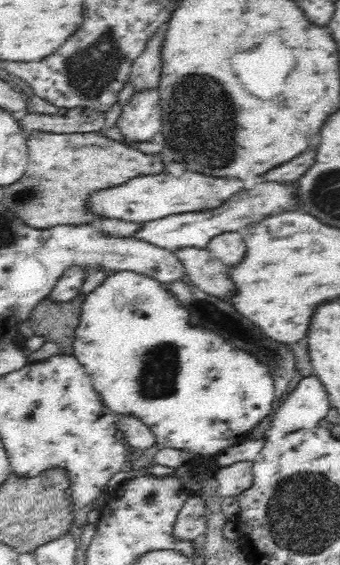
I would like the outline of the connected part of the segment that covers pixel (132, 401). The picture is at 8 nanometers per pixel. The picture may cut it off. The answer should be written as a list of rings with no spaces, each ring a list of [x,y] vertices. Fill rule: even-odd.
[[[120,271],[112,276],[106,276],[98,287],[87,293],[86,299],[81,305],[81,316],[75,329],[75,340],[73,343],[74,357],[94,378],[94,386],[96,386],[96,390],[98,390],[102,400],[104,400],[104,404],[116,414],[134,412],[134,414],[140,416],[146,422],[146,425],[153,429],[159,448],[172,447],[174,449],[187,450],[193,454],[208,456],[214,455],[218,451],[225,451],[228,447],[247,442],[251,438],[252,431],[270,415],[270,411],[274,407],[274,401],[276,401],[274,363],[261,360],[254,352],[246,351],[246,348],[222,339],[214,331],[208,331],[208,329],[202,329],[202,327],[192,324],[189,320],[188,312],[178,307],[178,304],[174,303],[175,299],[164,293],[162,285],[157,279],[130,271]]]

